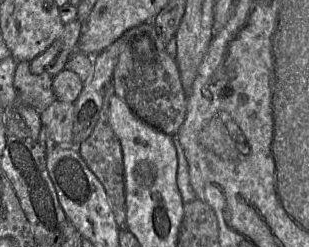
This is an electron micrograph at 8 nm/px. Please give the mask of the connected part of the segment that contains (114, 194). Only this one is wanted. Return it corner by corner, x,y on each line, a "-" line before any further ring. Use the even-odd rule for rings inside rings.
113,78
112,84
109,85
109,90
107,90
104,97
104,105
101,109
98,122
90,136
77,147
77,150
89,169
104,186
118,226
122,229
127,229
123,152
121,143
110,125
110,98
112,95
114,95

